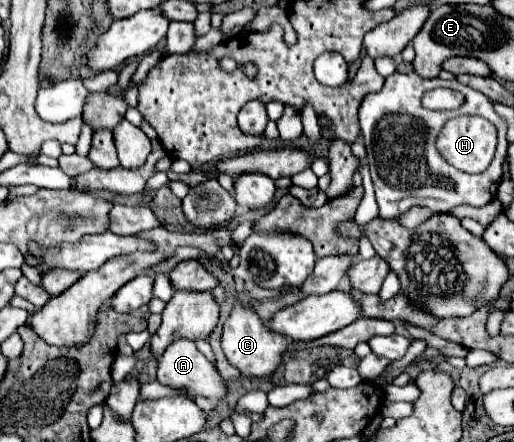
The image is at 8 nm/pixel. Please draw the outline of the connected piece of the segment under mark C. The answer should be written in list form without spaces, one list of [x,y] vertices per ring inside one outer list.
[[[235,295],[233,313],[231,313],[229,321],[225,321],[225,325],[223,325],[221,343],[223,343],[223,351],[229,359],[229,363],[233,367],[237,367],[243,377],[259,377],[259,379],[275,375],[275,371],[283,363],[283,353],[289,347],[287,337],[283,337],[279,333],[271,333],[271,329],[267,329],[267,323],[263,323],[257,317],[257,313],[253,313],[253,309],[245,309],[245,301],[241,301],[237,295]]]

